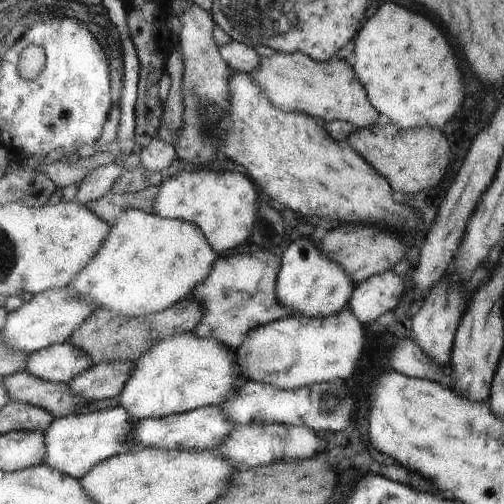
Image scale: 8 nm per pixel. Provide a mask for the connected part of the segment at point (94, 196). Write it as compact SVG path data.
M117 162L108 166L100 165L97 169L90 171L78 184L79 190L74 200L84 204L102 198L108 191L112 191L122 171L123 167L118 166Z

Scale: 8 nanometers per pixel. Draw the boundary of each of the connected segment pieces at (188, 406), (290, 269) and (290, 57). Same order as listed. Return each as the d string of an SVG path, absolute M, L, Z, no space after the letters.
M193 331L158 341L148 352L131 364L133 370L129 381L118 398L119 405L128 412L134 423L143 419L161 419L174 414L190 413L194 409L206 406L221 406L226 398L238 390L242 390L248 382L252 382L238 364L238 350L214 340L196 336Z
M300 238L288 245L281 254L281 270L277 274L276 296L282 306L293 314L306 318L326 318L344 308L348 298L353 296L352 278L342 270L342 266L326 254L313 238Z
M276 51L270 58L259 57L258 70L251 72L251 76L270 102L287 113L302 112L326 122L346 120L358 128L370 126L378 116L366 98L362 82L356 80L352 68L342 60L318 62L300 51L290 54Z

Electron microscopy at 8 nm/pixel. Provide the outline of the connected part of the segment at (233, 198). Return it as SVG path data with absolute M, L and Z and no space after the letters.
M201 168L181 171L166 177L160 184L158 198L152 211L164 218L176 218L201 227L210 246L219 253L227 254L249 248L250 232L256 220L256 190L248 176L238 171Z

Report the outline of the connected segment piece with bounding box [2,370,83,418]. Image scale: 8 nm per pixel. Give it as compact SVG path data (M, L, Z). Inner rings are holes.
M25 370L3 378L2 382L12 401L42 407L54 418L74 414L76 404L83 402L69 385L42 380Z

